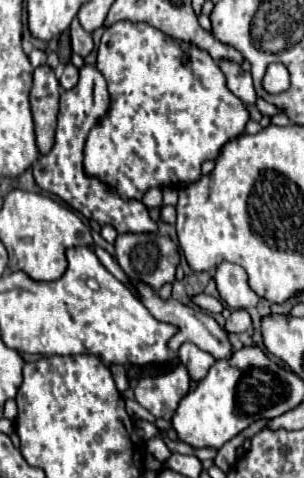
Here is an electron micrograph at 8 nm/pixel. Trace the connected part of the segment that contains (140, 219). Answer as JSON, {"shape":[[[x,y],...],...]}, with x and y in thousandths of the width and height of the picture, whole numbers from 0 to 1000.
{"shape":[[[280,134],[247,184],[201,192],[194,259],[181,280],[181,305],[155,326],[135,326],[109,343],[109,368],[135,397],[194,410],[240,439],[260,439],[280,456],[319,460],[332,473],[365,469],[391,490],[411,485],[516,485],[516,464],[490,452],[490,435],[444,414],[405,414],[385,393],[359,393],[313,368],[286,368],[273,351],[273,305],[280,289],[313,259],[359,234],[352,172],[313,138]]]}

